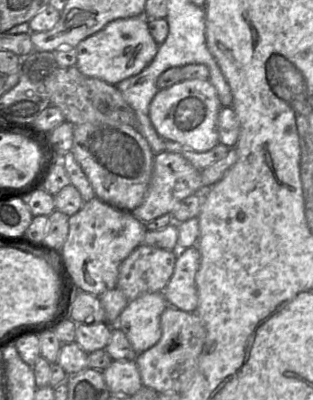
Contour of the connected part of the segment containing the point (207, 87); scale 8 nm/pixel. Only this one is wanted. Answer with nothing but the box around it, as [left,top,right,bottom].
[149,79,221,152]

